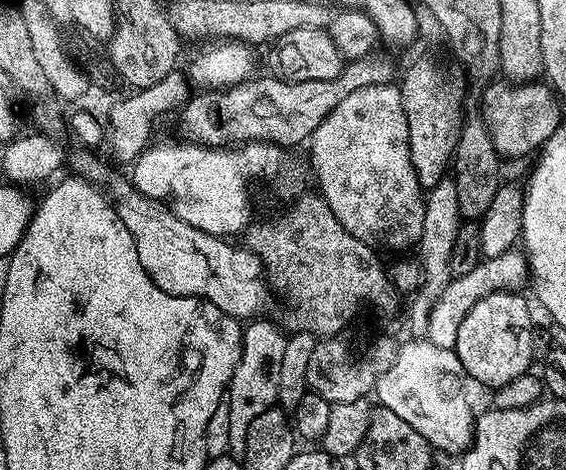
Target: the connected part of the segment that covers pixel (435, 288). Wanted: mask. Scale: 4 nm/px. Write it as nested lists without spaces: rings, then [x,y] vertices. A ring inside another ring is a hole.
[[[444,177],[437,186],[428,190],[424,198],[425,218],[421,237],[417,244],[418,258],[421,260],[422,284],[421,294],[427,299],[419,299],[411,307],[411,327],[419,333],[426,332],[427,319],[434,301],[453,278],[451,274],[451,250],[456,241],[463,218],[457,200],[457,189],[452,178]]]

